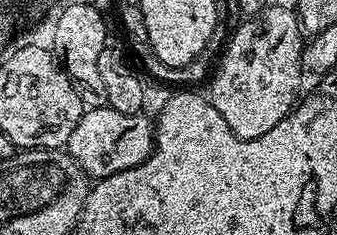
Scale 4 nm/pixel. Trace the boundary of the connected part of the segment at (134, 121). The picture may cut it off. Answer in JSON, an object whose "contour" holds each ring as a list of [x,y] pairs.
{"contour":[[[110,107],[102,109],[87,109],[83,118],[77,123],[73,135],[67,141],[66,152],[81,168],[85,170],[88,178],[105,179],[109,175],[117,175],[121,171],[129,171],[143,162],[155,147],[156,126],[143,113],[122,113]]]}

